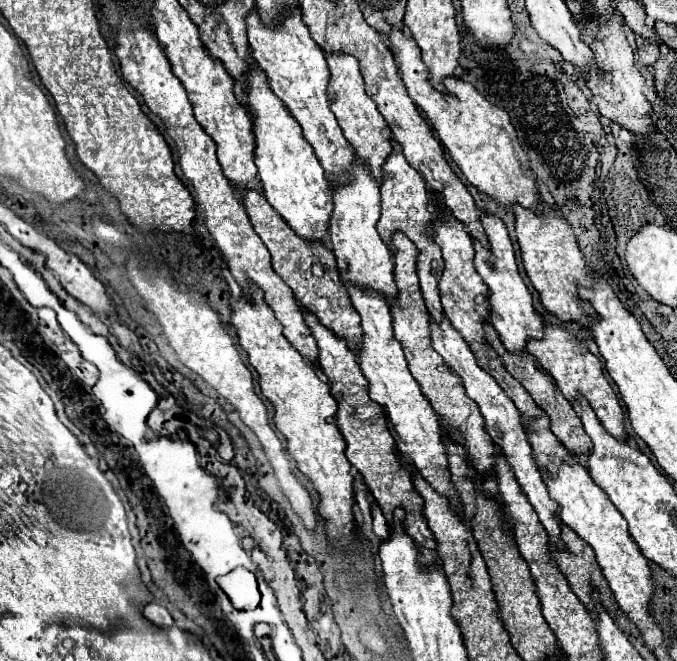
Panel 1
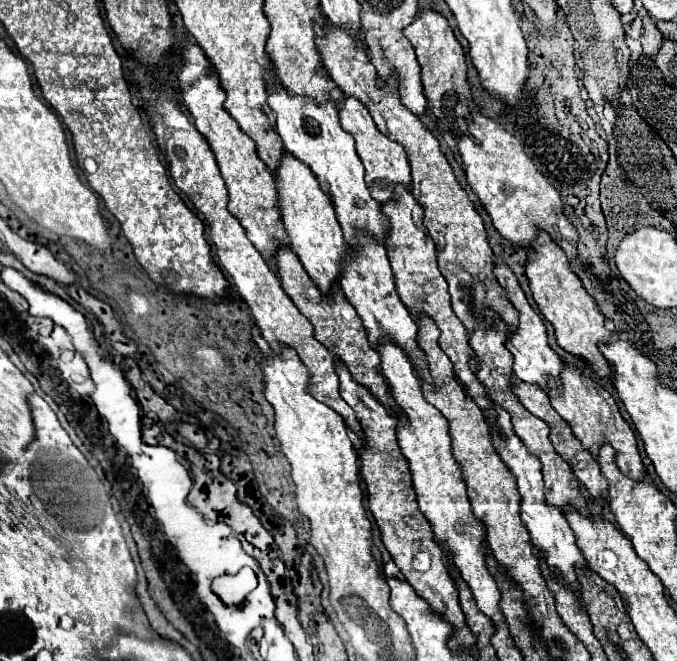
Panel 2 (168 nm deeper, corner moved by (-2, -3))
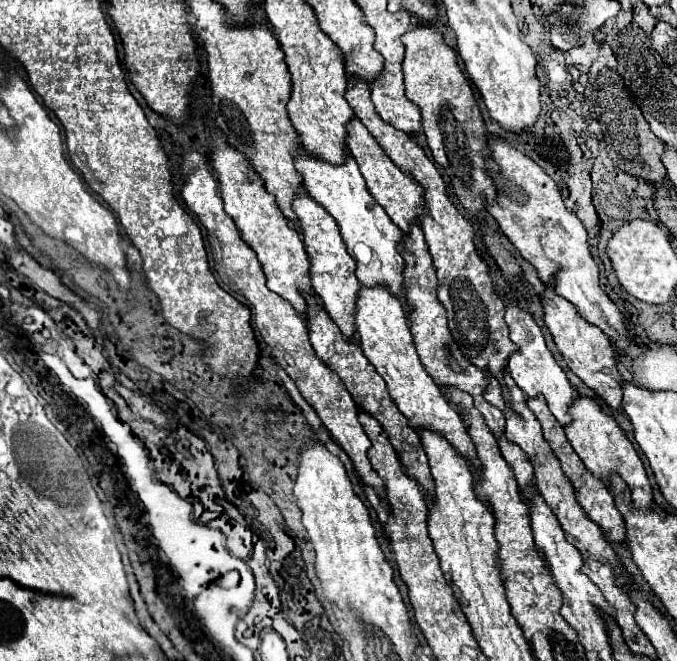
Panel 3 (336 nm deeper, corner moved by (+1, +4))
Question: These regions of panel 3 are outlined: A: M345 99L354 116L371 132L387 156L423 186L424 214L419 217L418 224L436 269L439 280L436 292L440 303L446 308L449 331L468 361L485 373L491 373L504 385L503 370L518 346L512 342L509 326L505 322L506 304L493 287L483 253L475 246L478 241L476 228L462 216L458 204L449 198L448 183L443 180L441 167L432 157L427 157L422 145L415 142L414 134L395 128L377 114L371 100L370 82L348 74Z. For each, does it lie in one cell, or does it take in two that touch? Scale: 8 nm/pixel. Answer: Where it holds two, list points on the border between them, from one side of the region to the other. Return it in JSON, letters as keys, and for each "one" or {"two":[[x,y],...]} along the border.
{"A":"one"}

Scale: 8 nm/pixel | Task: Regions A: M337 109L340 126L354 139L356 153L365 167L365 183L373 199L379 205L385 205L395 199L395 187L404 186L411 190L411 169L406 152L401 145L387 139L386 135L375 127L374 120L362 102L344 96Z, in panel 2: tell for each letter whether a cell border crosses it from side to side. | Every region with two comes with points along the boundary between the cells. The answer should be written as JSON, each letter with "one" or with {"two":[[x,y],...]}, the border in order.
{"A":"one"}

